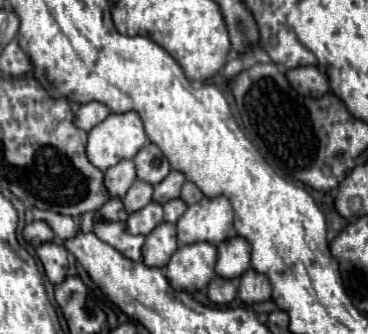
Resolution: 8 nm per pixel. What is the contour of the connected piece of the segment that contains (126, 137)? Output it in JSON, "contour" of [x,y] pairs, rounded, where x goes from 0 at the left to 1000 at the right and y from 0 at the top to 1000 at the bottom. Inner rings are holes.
{"contour":[[[299,338],[239,398],[234,464],[277,512],[332,476],[359,476],[397,428],[391,374],[375,338]]]}

